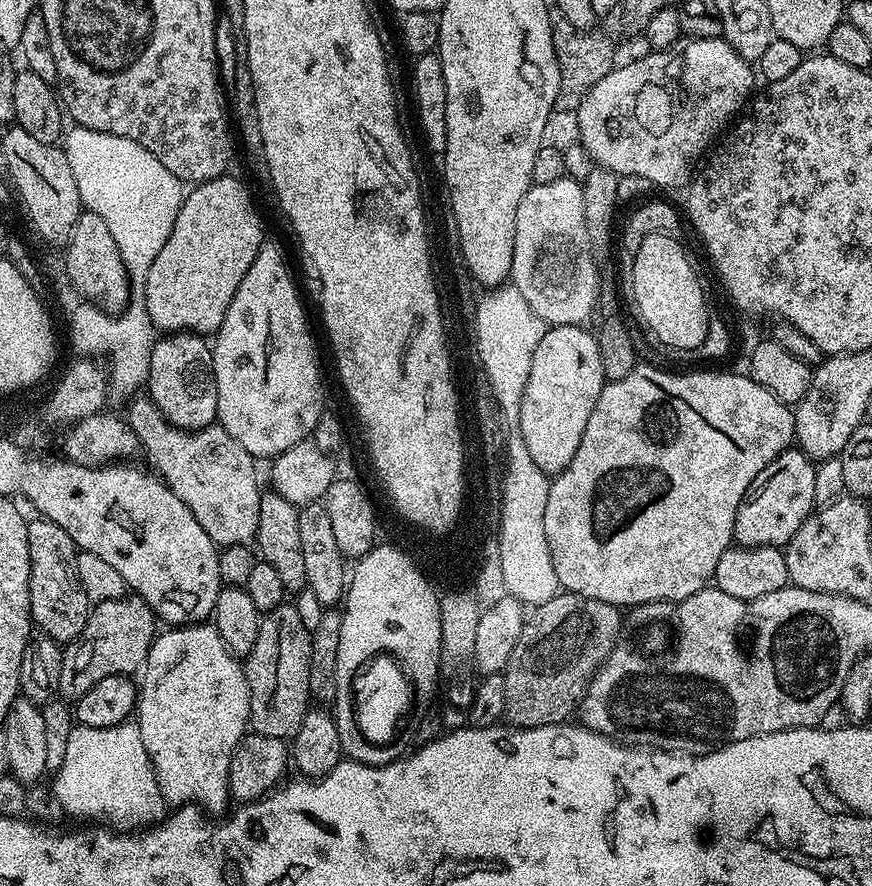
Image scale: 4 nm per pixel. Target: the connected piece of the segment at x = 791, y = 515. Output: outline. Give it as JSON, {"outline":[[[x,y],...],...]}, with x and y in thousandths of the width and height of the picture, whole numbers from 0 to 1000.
{"outline":[[[905,503],[900,510],[892,512],[869,540],[856,553],[851,567],[846,571],[846,580],[842,585],[842,598],[839,608],[850,619],[893,619],[898,620],[915,603],[920,589],[924,589],[937,572],[933,562],[933,535],[936,534],[936,524],[924,511],[917,509],[916,505]]]}

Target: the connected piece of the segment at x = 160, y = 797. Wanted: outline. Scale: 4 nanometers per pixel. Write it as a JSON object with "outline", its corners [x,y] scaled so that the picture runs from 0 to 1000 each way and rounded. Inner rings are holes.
{"outline":[[[143,815],[125,822],[84,821],[80,837],[76,837],[76,856],[62,872],[62,880],[67,905],[71,905],[79,922],[111,926],[115,932],[179,932],[189,924],[190,904],[155,816]]]}

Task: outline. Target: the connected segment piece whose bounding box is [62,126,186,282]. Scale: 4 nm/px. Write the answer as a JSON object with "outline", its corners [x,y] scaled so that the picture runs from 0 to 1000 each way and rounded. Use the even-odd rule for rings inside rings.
{"outline":[[[83,142],[72,150],[71,166],[76,183],[80,183],[85,205],[89,205],[93,231],[100,238],[112,242],[117,251],[122,251],[131,273],[135,273],[135,282],[140,287],[140,296],[144,300],[148,313],[158,318],[164,317],[170,310],[172,300],[177,300],[177,291],[181,282],[190,278],[190,269],[195,269],[195,260],[200,260],[200,246],[204,246],[206,234],[211,231],[212,209],[203,199],[195,196],[195,192],[190,192],[190,187],[186,187],[186,183],[181,183],[181,178],[177,178],[172,169],[167,169],[149,156]]]}

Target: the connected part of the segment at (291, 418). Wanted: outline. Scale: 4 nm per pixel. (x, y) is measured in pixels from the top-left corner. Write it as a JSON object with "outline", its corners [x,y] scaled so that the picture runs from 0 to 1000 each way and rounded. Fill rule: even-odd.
{"outline":[[[307,269],[298,277],[291,296],[287,296],[287,305],[282,305],[282,314],[273,318],[264,350],[259,350],[259,359],[255,359],[255,368],[247,375],[241,392],[243,421],[250,440],[248,473],[268,499],[282,503],[291,517],[315,517],[357,493],[360,481],[365,481],[365,472],[374,463],[367,402],[349,358],[349,343],[344,340],[330,289],[319,272]]]}

